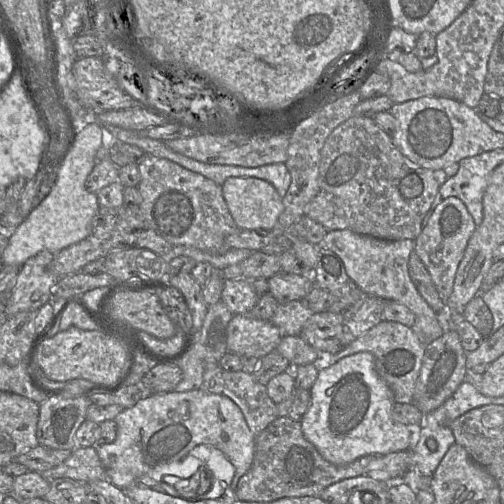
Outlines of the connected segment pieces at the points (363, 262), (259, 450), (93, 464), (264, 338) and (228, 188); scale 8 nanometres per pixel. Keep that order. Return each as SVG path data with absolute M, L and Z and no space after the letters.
M347 228L328 231L318 246L319 249L333 251L342 259L348 276L365 294L408 307L415 315L415 322L411 328L424 346L444 334L437 313L421 296L409 274L409 257L415 250L415 240L383 240L358 234Z
M288 416L278 417L256 436L253 462L248 471L239 479L235 489L237 500L246 502L272 502L289 497L319 497L324 489L339 481L365 475L368 465L379 457L362 456L355 461L336 466L326 461L315 446L303 435L301 422L294 421Z
M95 446L75 448L64 462L40 474L50 482L59 478L70 478L87 484L106 479L106 469Z
M235 314L227 328L228 352L262 358L276 350L283 336L270 320Z
M230 177L222 185L228 209L242 230L271 231L284 210L275 187L254 177Z

